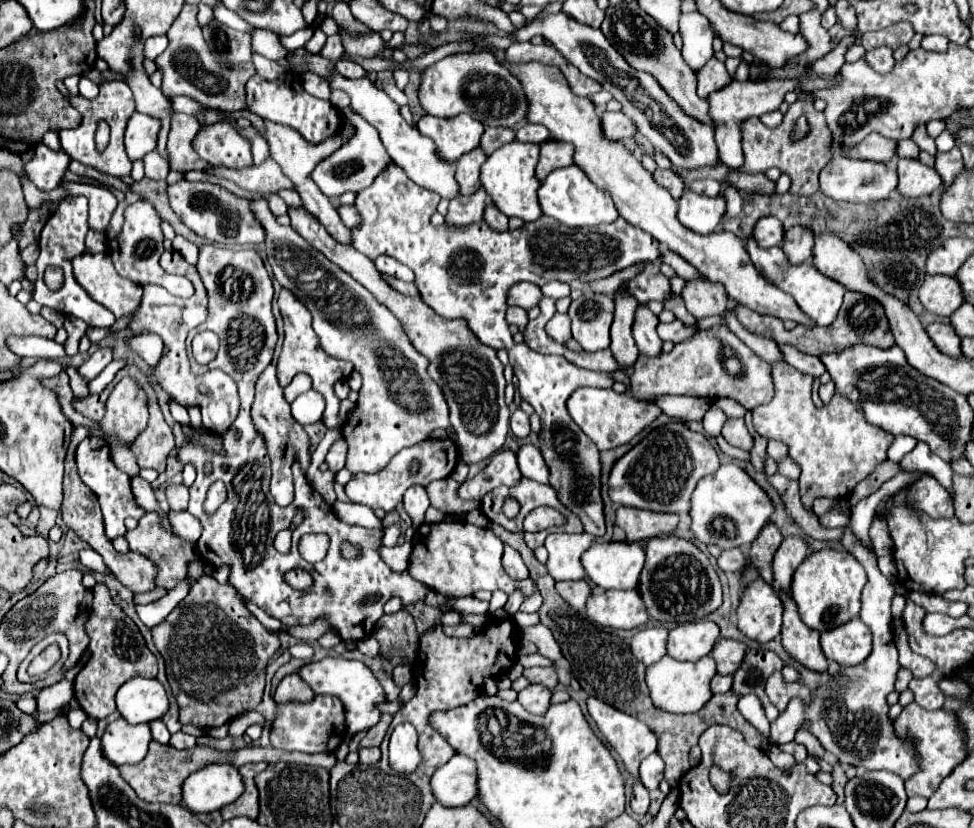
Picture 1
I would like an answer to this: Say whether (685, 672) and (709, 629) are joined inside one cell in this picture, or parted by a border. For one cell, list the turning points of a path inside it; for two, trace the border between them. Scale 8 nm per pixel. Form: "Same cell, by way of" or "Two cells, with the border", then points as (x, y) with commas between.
Two cells, with the border (667, 654), (670, 655), (670, 657), (677, 659), (678, 661), (687, 662), (696, 662), (702, 659), (702, 657), (711, 654)

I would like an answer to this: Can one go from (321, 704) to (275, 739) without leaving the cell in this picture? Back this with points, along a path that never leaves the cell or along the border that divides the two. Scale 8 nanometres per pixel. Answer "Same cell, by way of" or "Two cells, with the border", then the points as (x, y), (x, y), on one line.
Same cell, by way of (311, 720)

